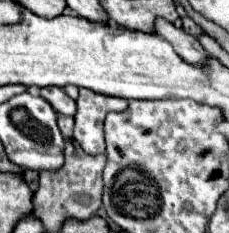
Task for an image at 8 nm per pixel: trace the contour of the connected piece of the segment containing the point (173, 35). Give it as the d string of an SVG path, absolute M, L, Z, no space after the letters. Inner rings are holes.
M157 18L155 20L155 34L159 34L161 38L165 38L183 60L187 60L187 62L191 62L195 66L205 64L207 52L199 44L199 40L193 38L193 36L189 36L187 32L175 28L171 22L167 22L163 18Z

